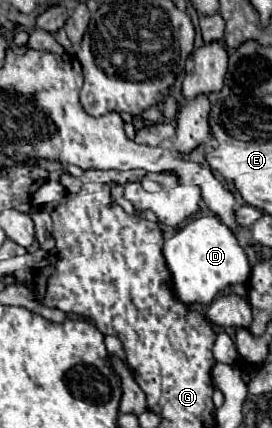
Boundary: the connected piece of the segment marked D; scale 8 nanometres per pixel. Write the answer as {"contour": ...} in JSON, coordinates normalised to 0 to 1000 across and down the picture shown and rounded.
{"contour":[[[798,505],[702,514],[636,556],[607,561],[599,598],[636,640],[629,654],[643,692],[658,692],[658,701],[673,701],[680,710],[768,710],[820,673],[871,659],[908,659],[923,636],[901,584],[879,575],[864,547]]]}

